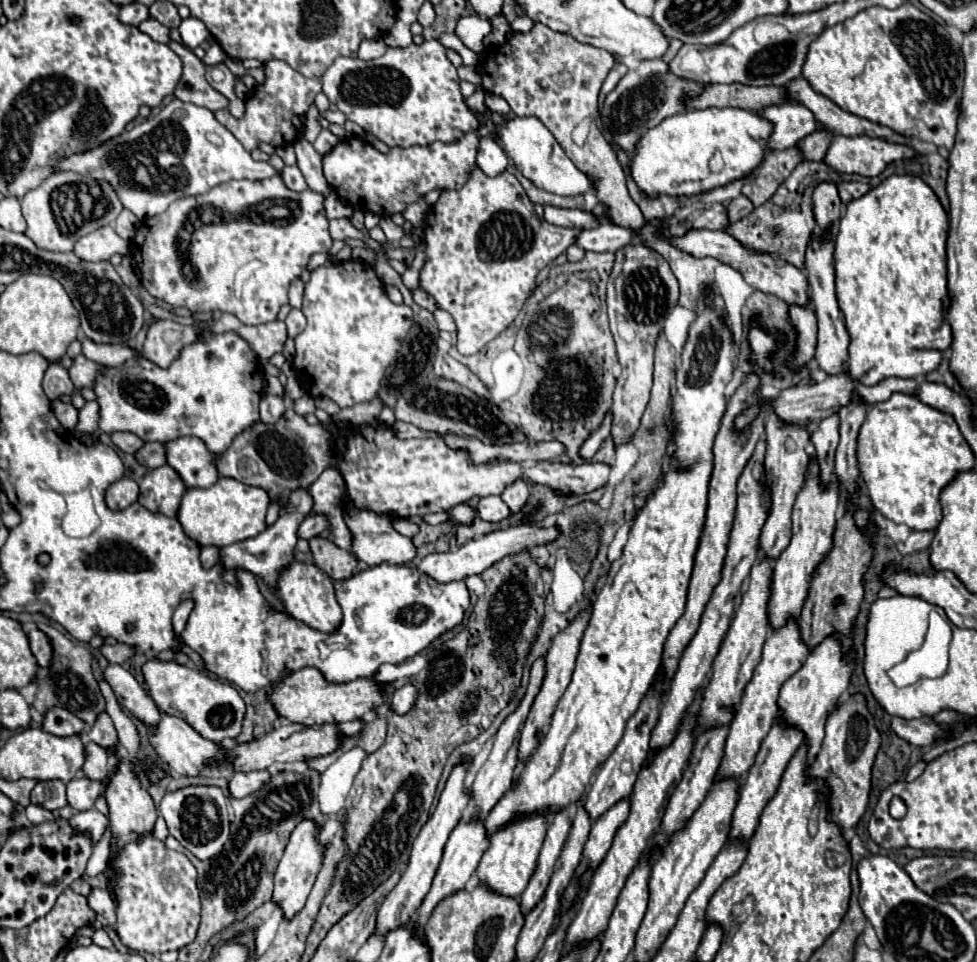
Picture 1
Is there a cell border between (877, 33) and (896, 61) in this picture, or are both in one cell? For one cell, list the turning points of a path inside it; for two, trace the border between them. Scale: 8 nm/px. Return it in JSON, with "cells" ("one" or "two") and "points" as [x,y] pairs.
{"cells":"one","points":[[893,52]]}

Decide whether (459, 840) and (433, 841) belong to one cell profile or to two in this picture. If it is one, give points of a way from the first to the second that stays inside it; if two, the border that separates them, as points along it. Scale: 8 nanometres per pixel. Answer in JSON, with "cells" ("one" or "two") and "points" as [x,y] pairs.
{"cells":"two","points":[[414,918],[426,894],[430,891],[450,834],[454,831],[456,824],[465,817]]}

